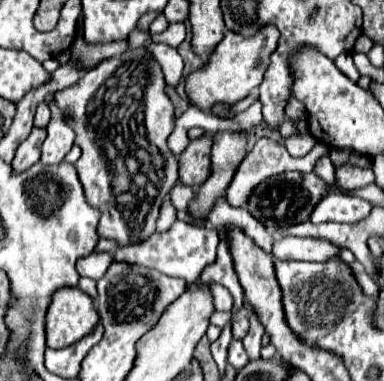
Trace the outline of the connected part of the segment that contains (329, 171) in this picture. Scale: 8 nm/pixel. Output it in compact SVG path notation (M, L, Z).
M321 157L319 163L317 163L317 175L321 179L325 179L325 183L331 183L337 187L337 181L335 181L335 169L333 165L329 163L329 157Z

